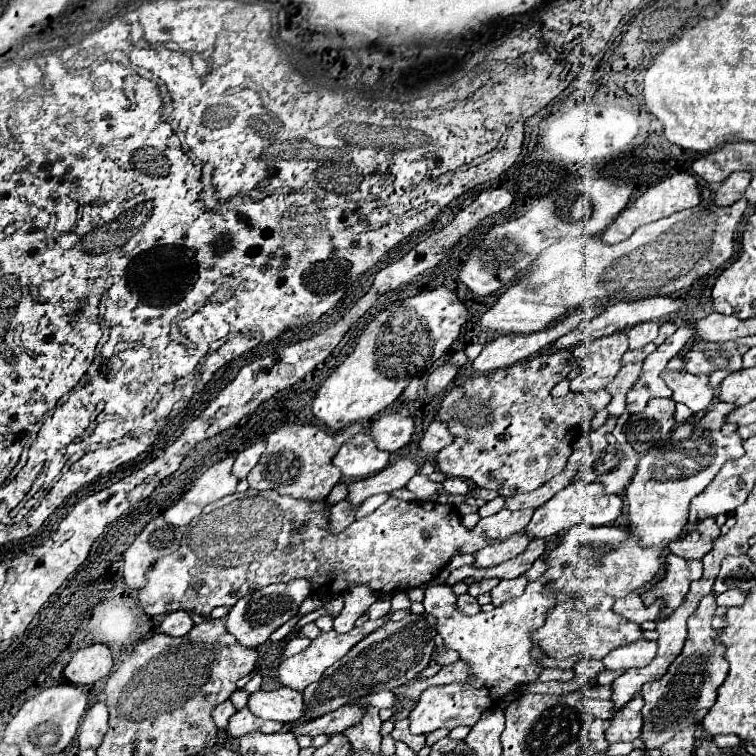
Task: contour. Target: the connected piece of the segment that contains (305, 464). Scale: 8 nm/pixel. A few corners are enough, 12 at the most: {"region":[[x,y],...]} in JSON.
{"region":[[279,426],[249,472],[255,490],[323,500],[333,456],[363,430]]}

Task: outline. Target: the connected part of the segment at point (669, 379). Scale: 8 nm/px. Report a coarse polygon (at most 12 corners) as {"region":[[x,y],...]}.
{"region":[[665,370],[671,398],[693,412],[707,410],[715,388],[705,374]]}

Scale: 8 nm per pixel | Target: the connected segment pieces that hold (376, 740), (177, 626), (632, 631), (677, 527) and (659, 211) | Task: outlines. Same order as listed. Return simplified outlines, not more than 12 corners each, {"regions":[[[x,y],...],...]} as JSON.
{"regions":[[[367,706],[363,720],[343,734],[351,752],[379,752],[379,710]],[[189,612],[167,614],[161,630],[169,636],[185,636],[193,628]],[[559,592],[531,640],[549,658],[603,660],[643,638],[615,598]],[[687,422],[641,456],[625,490],[645,548],[681,536],[735,432]],[[669,176],[631,202],[601,234],[627,240],[639,226],[699,204],[697,180]]]}

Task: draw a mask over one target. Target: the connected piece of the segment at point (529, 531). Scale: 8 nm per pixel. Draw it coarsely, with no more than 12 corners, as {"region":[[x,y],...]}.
{"region":[[573,482],[525,528],[545,538],[577,524],[605,526],[623,502],[601,484]]}

